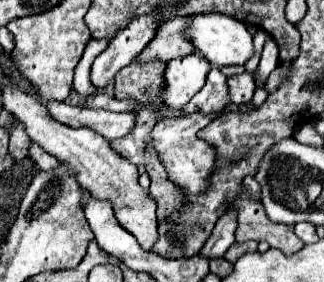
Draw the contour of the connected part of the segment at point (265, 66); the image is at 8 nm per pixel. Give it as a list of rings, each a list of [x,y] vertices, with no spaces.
[[[267,38],[265,46],[263,46],[261,62],[259,62],[259,66],[257,66],[255,76],[257,76],[261,82],[265,82],[267,76],[277,68],[277,64],[279,64],[279,46],[275,44],[273,38]]]

